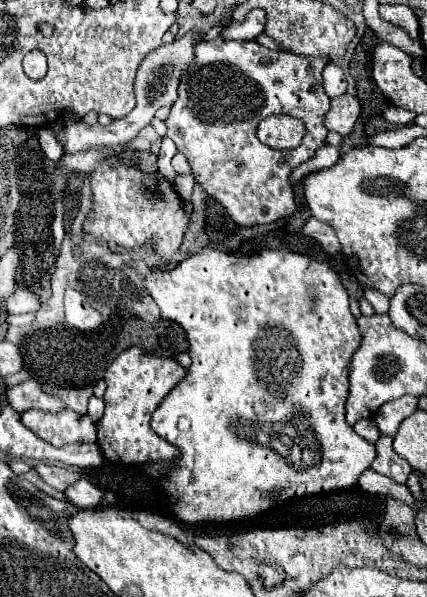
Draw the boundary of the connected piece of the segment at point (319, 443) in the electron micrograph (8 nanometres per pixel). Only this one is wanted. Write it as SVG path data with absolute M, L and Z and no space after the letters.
M204 248L198 254L178 262L172 270L152 270L144 276L144 288L154 298L156 306L162 312L162 318L178 322L188 336L190 342L190 358L192 366L188 368L186 380L180 382L158 406L158 410L152 416L152 430L172 442L180 448L182 456L176 462L174 470L168 474L168 478L162 482L164 492L168 494L168 502L172 512L188 524L196 522L228 522L238 520L246 516L260 514L268 508L272 508L278 502L286 502L292 498L302 498L310 494L320 492L332 492L350 488L358 482L358 476L372 464L374 460L374 444L366 442L362 436L358 436L352 426L348 426L345 420L345 405L348 400L348 366L350 358L354 356L356 348L360 348L362 336L356 324L356 318L350 312L348 306L348 294L334 272L332 266L317 258L308 258L302 254L294 254L288 250L264 250L264 252L234 254L220 252L212 248Z

